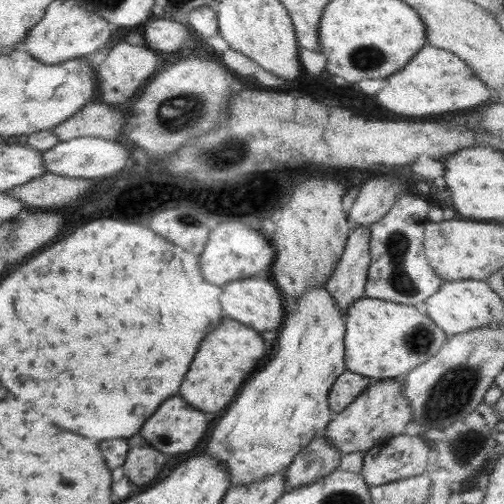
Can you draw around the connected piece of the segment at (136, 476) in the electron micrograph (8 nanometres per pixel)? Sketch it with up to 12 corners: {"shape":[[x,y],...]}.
{"shape":[[142,436],[128,440],[124,468],[134,484],[152,482],[169,456]]}

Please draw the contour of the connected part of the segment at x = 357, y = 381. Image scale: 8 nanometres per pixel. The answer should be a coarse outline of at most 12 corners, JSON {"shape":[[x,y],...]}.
{"shape":[[344,371],[328,393],[334,414],[342,412],[372,384],[367,376]]}

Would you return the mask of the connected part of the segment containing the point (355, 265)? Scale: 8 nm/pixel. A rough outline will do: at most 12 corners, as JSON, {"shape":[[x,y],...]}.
{"shape":[[352,226],[325,282],[344,316],[365,296],[368,226]]}

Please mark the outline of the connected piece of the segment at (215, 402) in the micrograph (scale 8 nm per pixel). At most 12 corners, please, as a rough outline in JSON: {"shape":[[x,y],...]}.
{"shape":[[232,318],[202,340],[180,386],[200,412],[226,408],[266,344]]}

